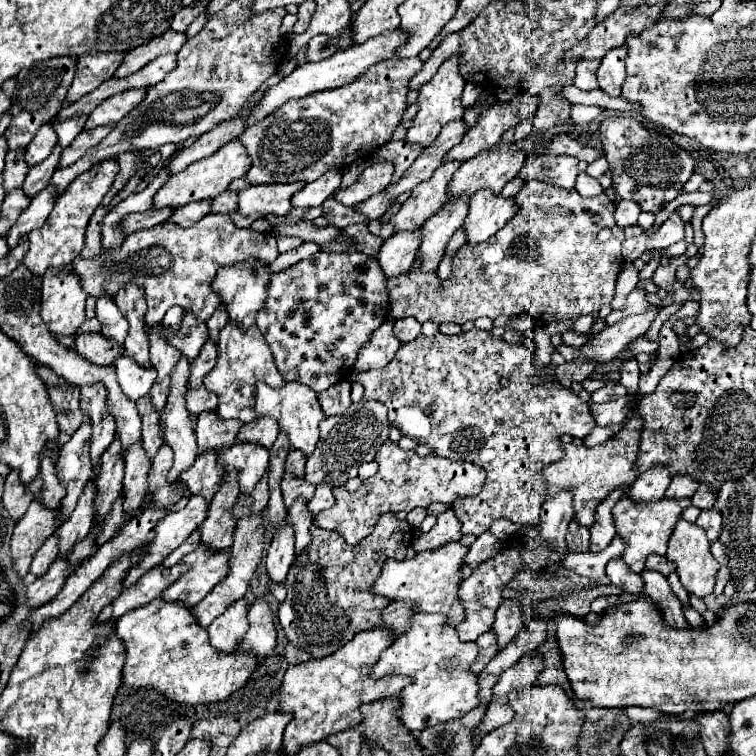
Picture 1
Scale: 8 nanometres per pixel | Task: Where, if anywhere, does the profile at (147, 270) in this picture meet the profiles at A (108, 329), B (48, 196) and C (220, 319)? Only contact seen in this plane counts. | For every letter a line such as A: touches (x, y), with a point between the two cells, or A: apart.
A: touches (105, 294)
B: apart
C: touches (213, 313)

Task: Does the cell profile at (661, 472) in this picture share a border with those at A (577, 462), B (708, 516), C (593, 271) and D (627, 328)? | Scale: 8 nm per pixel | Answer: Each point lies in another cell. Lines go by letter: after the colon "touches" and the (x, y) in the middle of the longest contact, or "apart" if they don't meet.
A: touches (633, 483)
B: apart
C: apart
D: apart

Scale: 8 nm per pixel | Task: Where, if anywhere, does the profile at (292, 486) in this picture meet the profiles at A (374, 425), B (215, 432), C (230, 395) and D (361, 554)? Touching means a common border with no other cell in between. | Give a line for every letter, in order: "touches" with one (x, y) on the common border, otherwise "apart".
A: touches (309, 481)
B: apart
C: apart
D: apart

